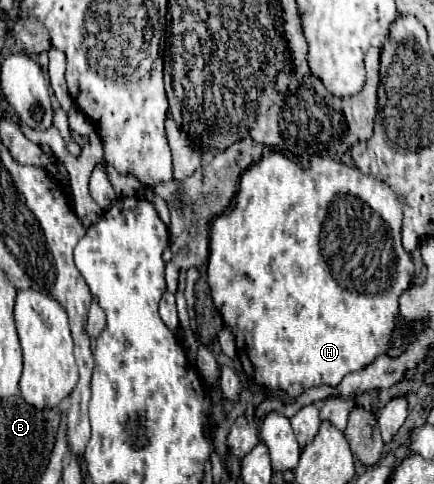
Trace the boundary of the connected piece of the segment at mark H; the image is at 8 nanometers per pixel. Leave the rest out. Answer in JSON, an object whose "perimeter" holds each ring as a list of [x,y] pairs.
{"perimeter":[[[272,152],[264,156],[260,162],[252,164],[242,174],[232,212],[222,214],[212,222],[212,242],[210,242],[210,258],[208,258],[210,296],[224,324],[234,334],[236,350],[238,350],[238,358],[242,362],[244,374],[256,384],[272,392],[282,392],[296,398],[306,388],[312,388],[312,386],[322,386],[322,384],[338,386],[346,374],[366,368],[368,364],[374,362],[376,356],[384,354],[390,344],[390,334],[394,330],[394,322],[398,316],[398,298],[410,288],[412,274],[414,274],[412,258],[402,248],[400,224],[402,224],[402,206],[398,204],[398,198],[394,196],[390,186],[382,184],[374,176],[362,174],[354,166],[346,166],[332,158],[322,158],[314,154],[310,158],[310,166],[302,168],[280,152]]]}

